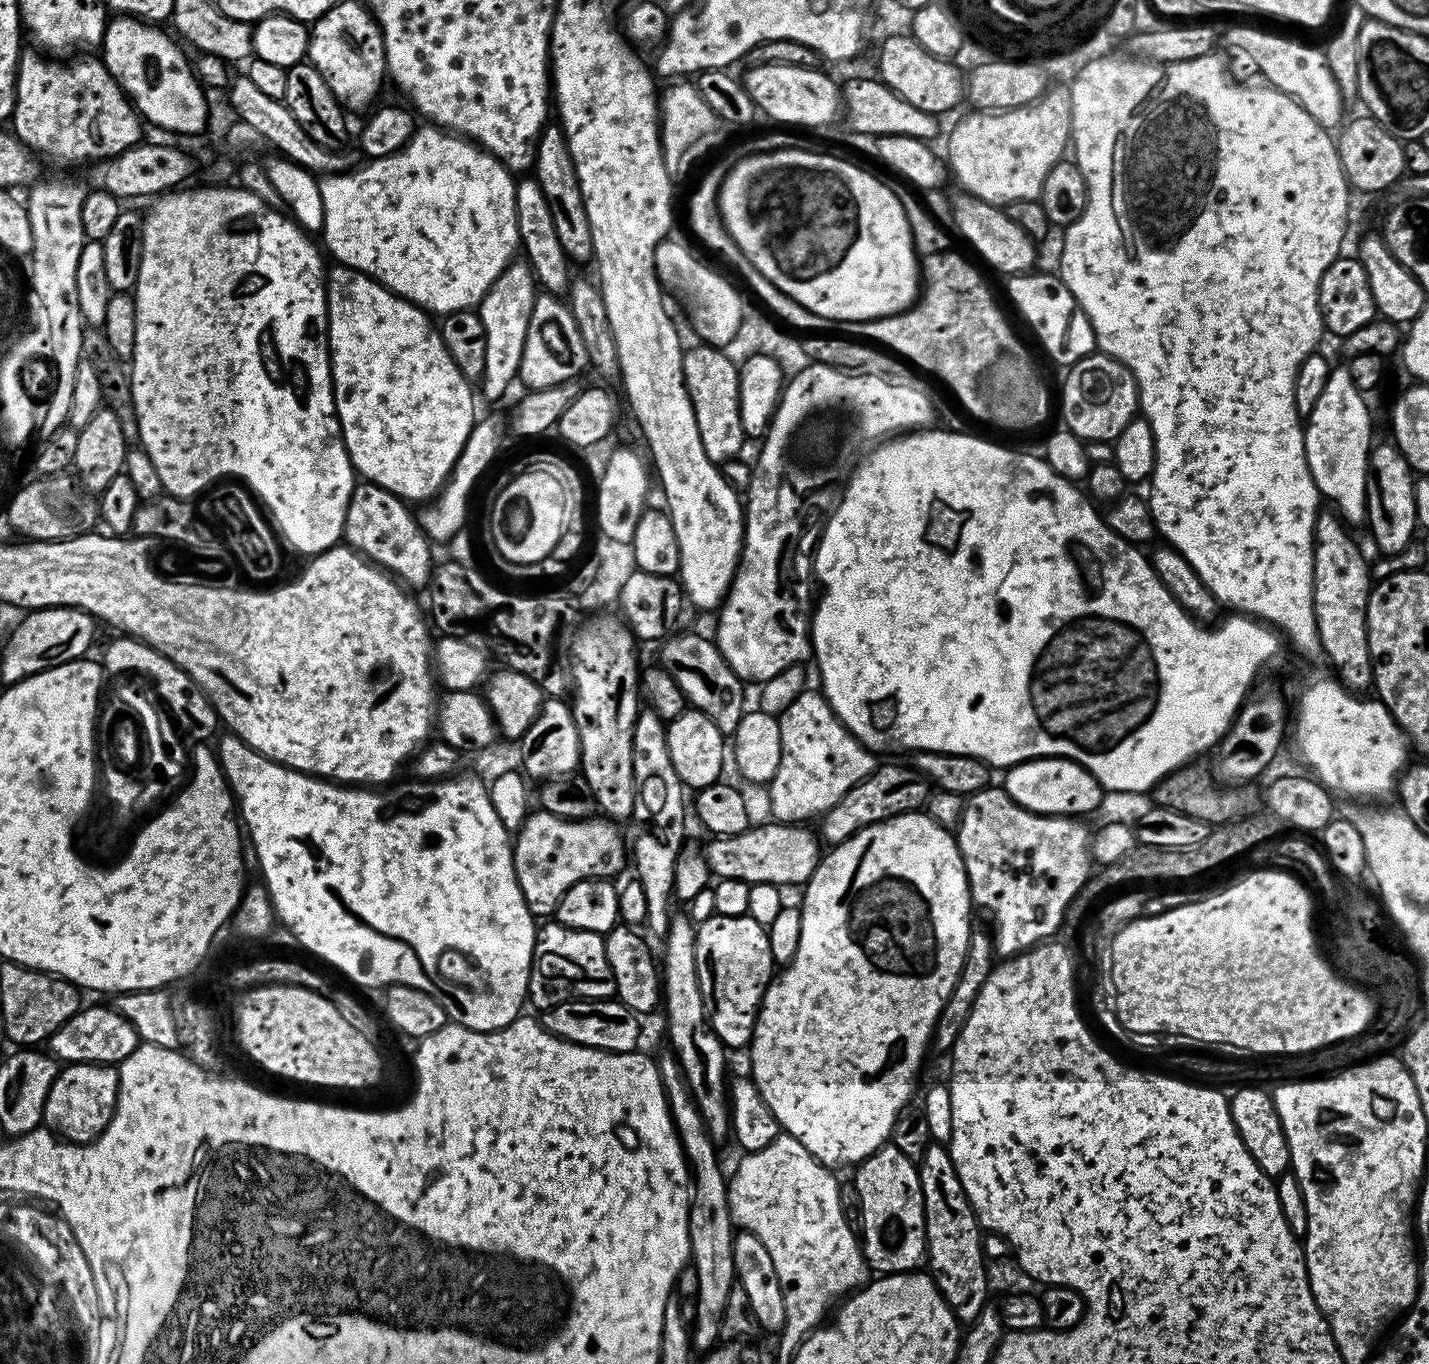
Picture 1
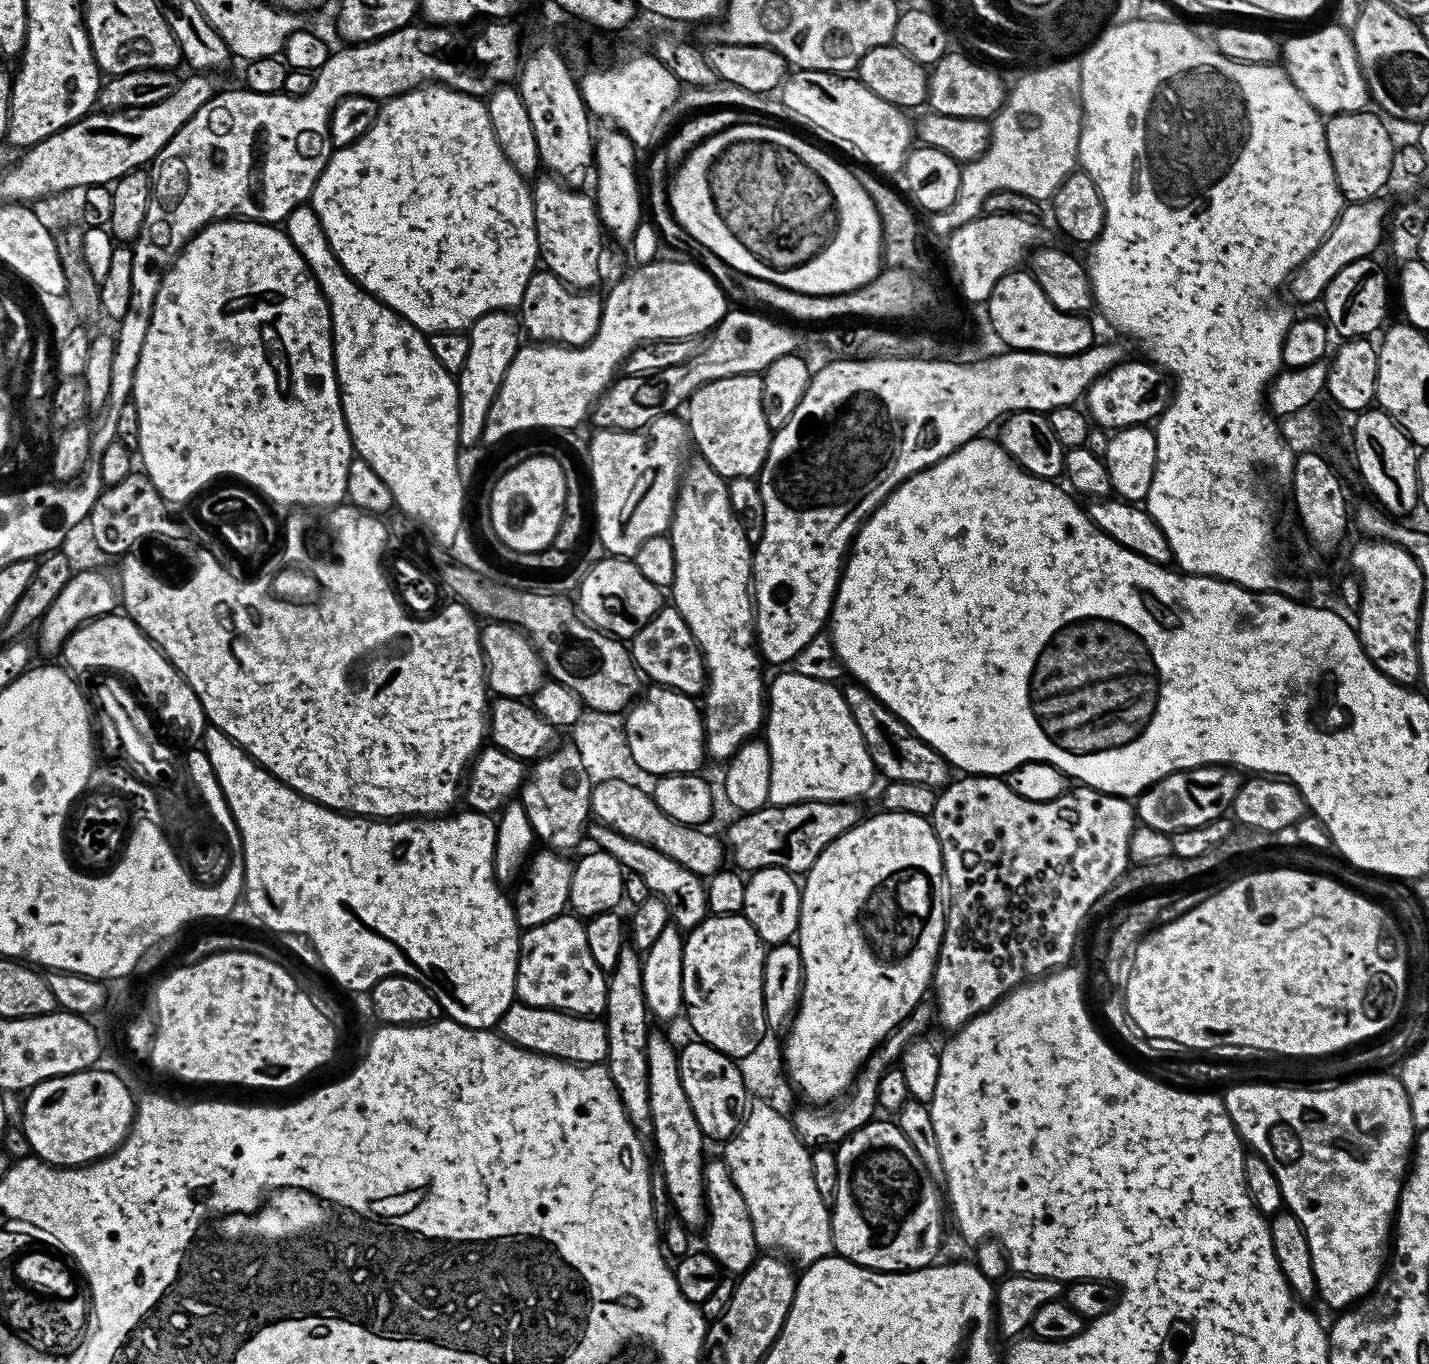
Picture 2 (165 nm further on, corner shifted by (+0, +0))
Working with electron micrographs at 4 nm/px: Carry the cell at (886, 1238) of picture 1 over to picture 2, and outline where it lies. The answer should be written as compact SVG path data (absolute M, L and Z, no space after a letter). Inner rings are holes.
M873 1118L850 1134L835 1149L836 1155L836 1197L830 1207L832 1213L832 1247L835 1255L846 1258L863 1268L873 1268L876 1272L912 1272L915 1268L927 1268L937 1259L940 1252L940 1239L944 1236L944 1212L940 1209L942 1192L936 1189L937 1181L928 1173L928 1168L922 1162L918 1150L910 1146L906 1134L902 1134L899 1123Z

